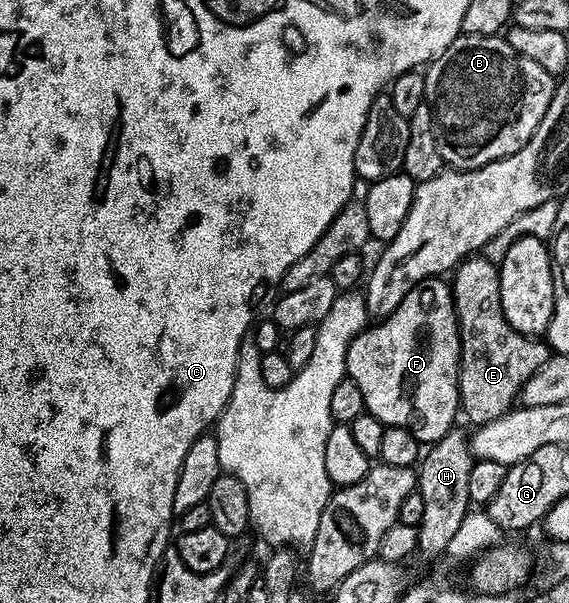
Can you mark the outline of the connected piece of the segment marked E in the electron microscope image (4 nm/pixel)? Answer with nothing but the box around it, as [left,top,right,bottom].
[451,256,551,427]

